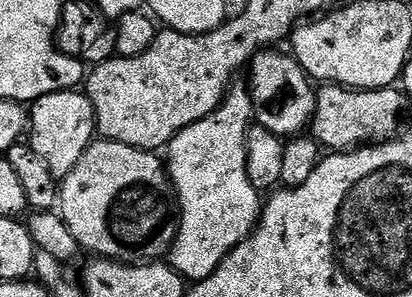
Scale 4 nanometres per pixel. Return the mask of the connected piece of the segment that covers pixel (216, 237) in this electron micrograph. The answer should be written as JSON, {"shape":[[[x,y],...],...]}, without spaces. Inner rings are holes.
{"shape":[[[233,86],[218,110],[186,126],[168,143],[166,167],[178,205],[170,263],[185,281],[210,278],[230,250],[251,236],[259,221],[262,192],[250,182],[250,174],[246,174],[246,142],[252,119],[251,91]]]}

